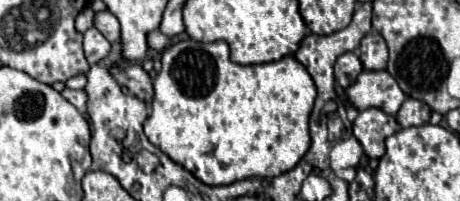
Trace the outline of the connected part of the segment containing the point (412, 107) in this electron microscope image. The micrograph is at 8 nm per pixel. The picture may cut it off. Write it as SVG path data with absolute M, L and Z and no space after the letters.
M408 98L402 108L396 114L396 120L402 128L412 128L412 126L422 126L430 120L430 108L424 106L420 100Z

